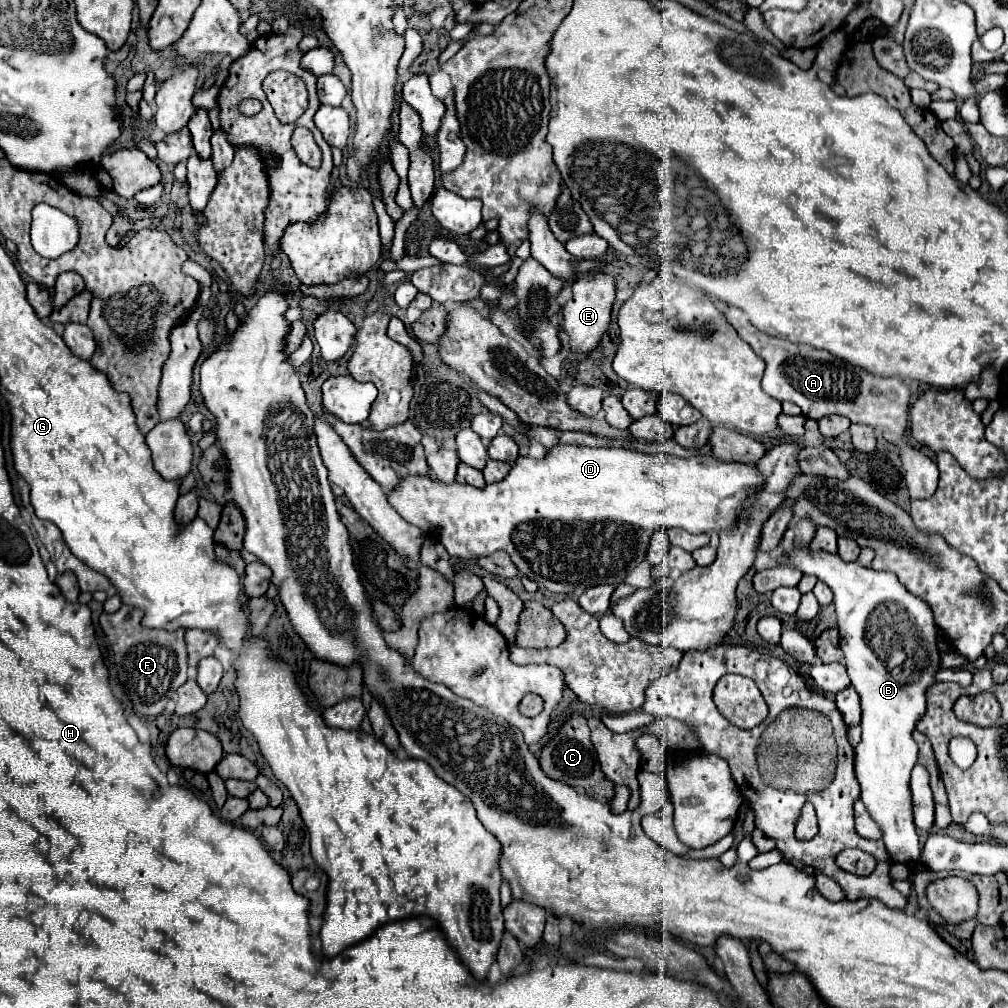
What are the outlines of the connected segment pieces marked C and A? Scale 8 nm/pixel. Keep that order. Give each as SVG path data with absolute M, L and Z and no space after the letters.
M573 716L561 730L559 734L549 740L549 744L541 750L541 768L547 772L549 778L565 782L569 786L579 786L585 788L585 794L589 794L591 798L599 798L599 800L611 800L615 796L615 786L611 780L607 780L601 774L601 766L597 762L597 754L595 748L589 740L589 726L587 720L583 716Z
M727 308L725 316L735 326L739 336L753 348L753 352L765 360L767 368L763 376L763 390L769 396L781 402L795 402L803 410L803 414L813 420L819 420L829 414L841 414L847 416L853 424L871 424L871 428L879 430L887 442L895 444L901 450L899 456L905 468L905 480L911 498L925 498L935 492L939 478L937 464L917 446L913 446L911 438L907 436L911 390L901 378L879 378L839 358L815 362L807 358L807 350L801 350L801 346L795 346L781 338L767 336L761 330L757 330L739 308Z

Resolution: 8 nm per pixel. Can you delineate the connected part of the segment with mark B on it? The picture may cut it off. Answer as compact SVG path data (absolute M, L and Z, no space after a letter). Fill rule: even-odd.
M805 548L793 552L793 556L783 554L783 564L793 564L801 568L803 574L817 576L833 590L845 666L851 686L861 698L863 738L855 746L855 774L861 782L861 800L869 816L881 828L881 840L891 860L911 864L921 854L909 790L909 774L917 762L917 744L911 734L925 714L927 690L935 684L935 674L941 668L937 648L939 628L933 620L933 612L929 604L913 596L893 572L877 572L859 562L843 562L837 554ZM895 648L905 652L905 660L891 668L887 660Z

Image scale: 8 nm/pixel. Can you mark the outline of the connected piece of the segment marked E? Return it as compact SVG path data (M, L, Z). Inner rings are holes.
M591 272L581 276L571 286L571 300L563 306L563 332L569 336L571 352L587 354L597 348L601 342L601 336L609 328L611 322L611 308L615 300L615 280L609 274L603 272Z

